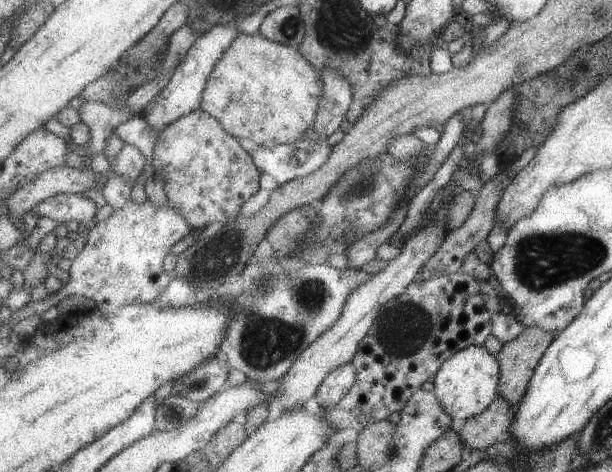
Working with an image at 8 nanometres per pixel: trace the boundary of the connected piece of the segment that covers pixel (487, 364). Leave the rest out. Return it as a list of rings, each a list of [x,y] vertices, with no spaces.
[[[469,346],[445,361],[434,383],[434,392],[451,417],[466,421],[483,413],[501,391],[501,368],[497,355],[484,346]]]

